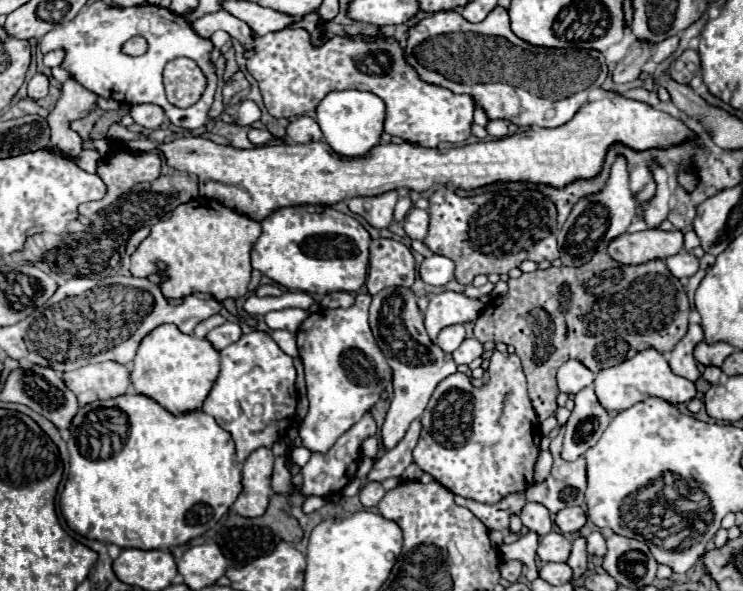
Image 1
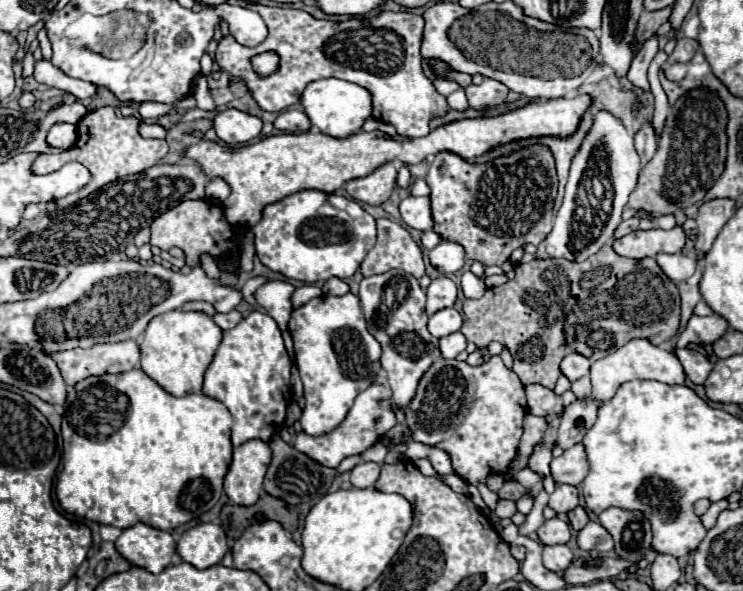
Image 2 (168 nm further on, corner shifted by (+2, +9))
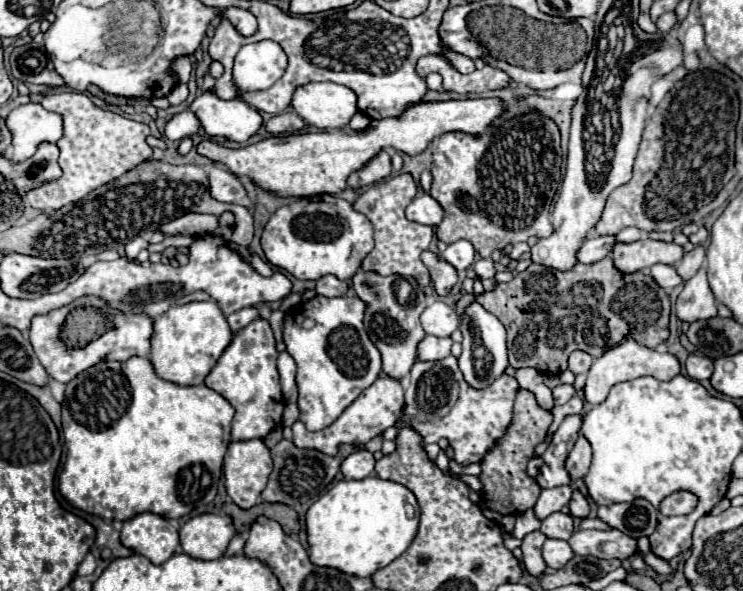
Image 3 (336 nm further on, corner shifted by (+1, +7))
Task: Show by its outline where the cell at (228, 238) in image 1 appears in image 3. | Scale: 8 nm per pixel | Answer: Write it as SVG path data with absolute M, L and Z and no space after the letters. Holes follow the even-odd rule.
M137 235L137 237L133 237L129 243L125 244L125 253L128 258L136 260L140 251L148 249L148 247L149 242L141 237L141 235Z

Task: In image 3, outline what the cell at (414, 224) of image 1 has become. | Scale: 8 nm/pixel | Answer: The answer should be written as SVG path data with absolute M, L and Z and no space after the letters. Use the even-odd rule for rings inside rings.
M421 193L407 207L407 219L415 221L415 223L421 223L421 225L437 227L441 223L443 215L445 215L443 207L429 193Z

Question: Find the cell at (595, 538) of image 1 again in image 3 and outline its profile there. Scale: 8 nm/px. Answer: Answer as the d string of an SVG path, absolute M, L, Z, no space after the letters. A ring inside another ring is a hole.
M599 517L581 519L579 529L569 539L569 545L575 555L593 555L599 559L619 561L629 559L637 551L637 539L609 527Z

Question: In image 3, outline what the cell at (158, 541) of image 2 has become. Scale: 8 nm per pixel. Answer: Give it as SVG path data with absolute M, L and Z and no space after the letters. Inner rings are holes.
M139 513L123 523L121 543L153 563L165 563L177 551L179 535L169 519L155 513Z

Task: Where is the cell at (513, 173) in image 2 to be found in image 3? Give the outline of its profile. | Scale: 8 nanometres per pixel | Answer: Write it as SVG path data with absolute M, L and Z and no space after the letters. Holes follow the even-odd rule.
M537 91L507 101L505 113L499 115L481 135L449 131L437 139L437 149L433 151L431 161L433 185L429 193L445 209L445 217L435 233L447 245L467 239L473 243L475 251L487 259L495 249L503 249L507 243L527 241L533 235L549 237L553 233L551 203L561 181L561 133L551 117L537 111L533 93Z

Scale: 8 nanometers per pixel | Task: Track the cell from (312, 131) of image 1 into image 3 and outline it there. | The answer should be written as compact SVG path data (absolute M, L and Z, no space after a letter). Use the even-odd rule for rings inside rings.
M285 111L279 115L273 115L267 123L265 129L271 135L281 135L281 133L297 133L303 129L303 119L295 111Z

